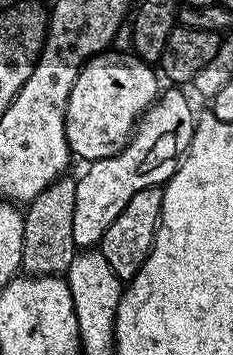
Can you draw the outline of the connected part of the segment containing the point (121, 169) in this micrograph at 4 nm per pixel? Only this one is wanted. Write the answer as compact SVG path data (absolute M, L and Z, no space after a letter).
M162 89L158 93L157 99L137 119L137 125L133 128L129 142L119 153L113 154L109 158L101 158L98 162L88 163L89 171L77 178L73 235L78 248L96 247L107 232L107 228L111 228L115 216L119 216L119 212L123 212L123 208L127 208L127 200L131 200L131 196L135 196L135 192L143 192L143 188L148 186L161 186L168 182L171 175L176 172L193 139L195 113L193 114L193 106L189 103L188 96L181 91L184 89L173 89L177 90Z

